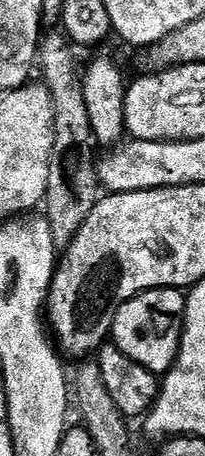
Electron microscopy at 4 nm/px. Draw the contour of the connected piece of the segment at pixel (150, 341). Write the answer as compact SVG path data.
M178 288L146 290L125 299L114 313L113 345L132 356L153 374L162 376L178 357L178 345L182 343L182 319L186 317L187 295Z

